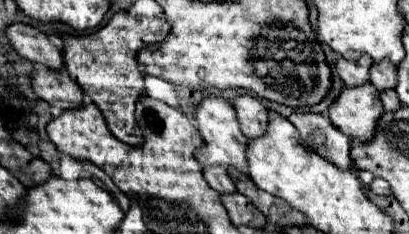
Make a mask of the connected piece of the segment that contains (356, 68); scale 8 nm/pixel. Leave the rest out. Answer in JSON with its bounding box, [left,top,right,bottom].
[335,55,373,87]

